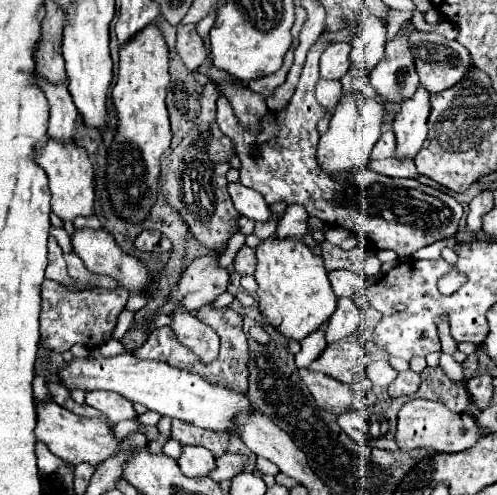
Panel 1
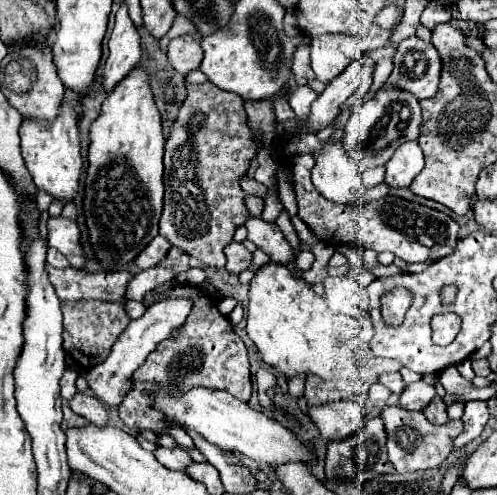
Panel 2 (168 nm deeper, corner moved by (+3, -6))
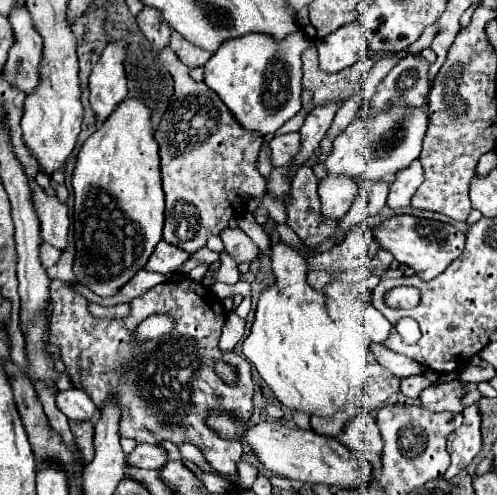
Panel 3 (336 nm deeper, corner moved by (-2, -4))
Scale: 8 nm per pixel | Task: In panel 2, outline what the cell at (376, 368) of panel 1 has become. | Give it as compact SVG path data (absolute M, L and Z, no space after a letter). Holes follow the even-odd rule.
M400 372L382 374L382 376L380 376L380 384L384 384L386 388L390 388L394 394L402 394L402 392L404 392L404 388L406 388L406 384L404 384L404 380L402 380Z

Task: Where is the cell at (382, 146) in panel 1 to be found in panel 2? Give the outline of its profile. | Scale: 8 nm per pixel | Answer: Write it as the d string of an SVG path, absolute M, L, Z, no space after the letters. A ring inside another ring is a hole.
M372 168L372 170L362 172L362 182L364 182L366 190L378 186L380 182L384 182L384 168Z

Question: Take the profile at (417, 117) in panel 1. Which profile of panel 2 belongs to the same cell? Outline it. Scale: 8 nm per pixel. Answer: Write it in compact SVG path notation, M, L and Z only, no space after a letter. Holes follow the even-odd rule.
M404 142L386 164L384 182L390 188L408 188L424 168L424 156L418 142Z

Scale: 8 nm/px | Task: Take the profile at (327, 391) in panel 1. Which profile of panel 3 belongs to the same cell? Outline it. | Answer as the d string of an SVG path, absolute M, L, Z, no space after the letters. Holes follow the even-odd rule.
M369 412L353 416L341 434L335 436L343 446L355 452L365 454L377 454L383 450L383 440L379 434L379 428L375 424L375 416Z

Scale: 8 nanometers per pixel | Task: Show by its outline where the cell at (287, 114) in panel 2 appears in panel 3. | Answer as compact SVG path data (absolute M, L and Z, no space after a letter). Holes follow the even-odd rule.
M301 30L287 34L283 40L259 32L225 40L205 64L205 84L219 94L219 98L233 112L233 116L237 116L239 124L259 134L275 134L287 120L291 120L301 110L301 52L313 46L315 42Z

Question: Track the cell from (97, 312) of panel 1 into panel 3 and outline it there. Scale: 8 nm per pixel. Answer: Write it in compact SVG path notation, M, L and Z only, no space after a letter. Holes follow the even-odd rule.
M53 280L53 316L51 316L51 344L61 352L61 360L67 366L71 382L75 388L83 388L97 408L103 406L109 392L115 392L123 408L121 436L135 438L137 442L171 440L173 444L189 442L197 446L205 460L225 478L237 478L237 464L243 454L239 440L223 440L205 424L207 410L225 410L235 418L247 420L253 412L253 380L251 364L245 356L235 352L223 352L219 348L221 328L225 324L227 312L221 300L205 290L201 282L195 280L169 280L153 286L149 292L137 296L131 302L131 314L121 320L95 318L87 310L83 296L73 292L67 282ZM169 312L175 316L177 326L169 336L159 340L137 344L133 332L147 314ZM217 360L231 364L237 374L237 382L225 384L215 374Z

